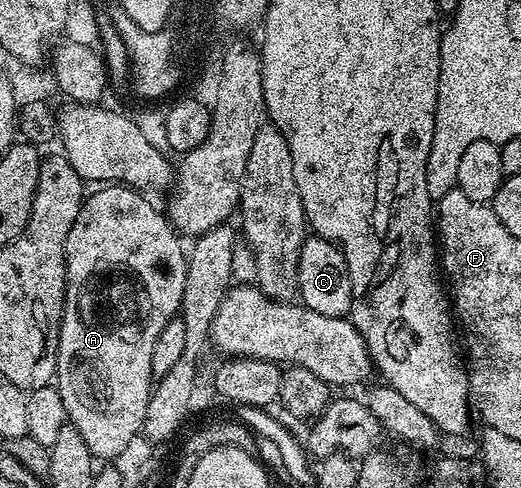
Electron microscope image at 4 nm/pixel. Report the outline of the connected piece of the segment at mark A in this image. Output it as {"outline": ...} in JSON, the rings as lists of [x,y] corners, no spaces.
{"outline":[[[107,183],[99,189],[95,194],[88,196],[84,200],[81,211],[77,215],[77,219],[73,219],[73,228],[69,231],[69,239],[65,243],[65,263],[67,264],[67,290],[65,291],[65,299],[63,300],[63,318],[59,324],[59,346],[57,347],[57,367],[55,368],[55,380],[53,382],[54,388],[59,390],[61,395],[61,403],[65,403],[65,411],[67,412],[67,420],[73,426],[77,427],[77,431],[81,431],[81,439],[85,439],[85,447],[89,447],[92,458],[98,459],[103,463],[111,463],[116,460],[117,457],[121,455],[121,451],[124,451],[125,447],[128,446],[129,442],[132,441],[137,436],[140,436],[143,431],[142,424],[145,422],[145,411],[149,406],[149,399],[153,388],[153,374],[151,368],[153,367],[153,346],[157,344],[157,335],[161,335],[161,331],[165,328],[170,321],[176,320],[177,314],[180,312],[182,307],[182,292],[185,291],[185,281],[187,275],[187,265],[188,265],[188,254],[183,253],[183,245],[179,240],[181,240],[180,234],[177,232],[175,226],[168,220],[168,214],[158,209],[153,202],[150,201],[150,196],[144,195],[138,189],[132,189],[129,185],[120,185],[118,183]]]}

